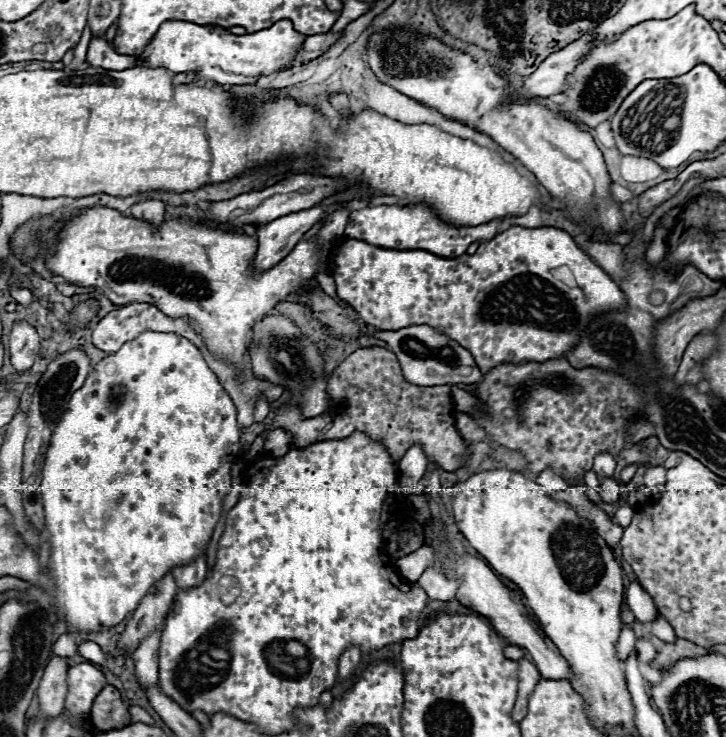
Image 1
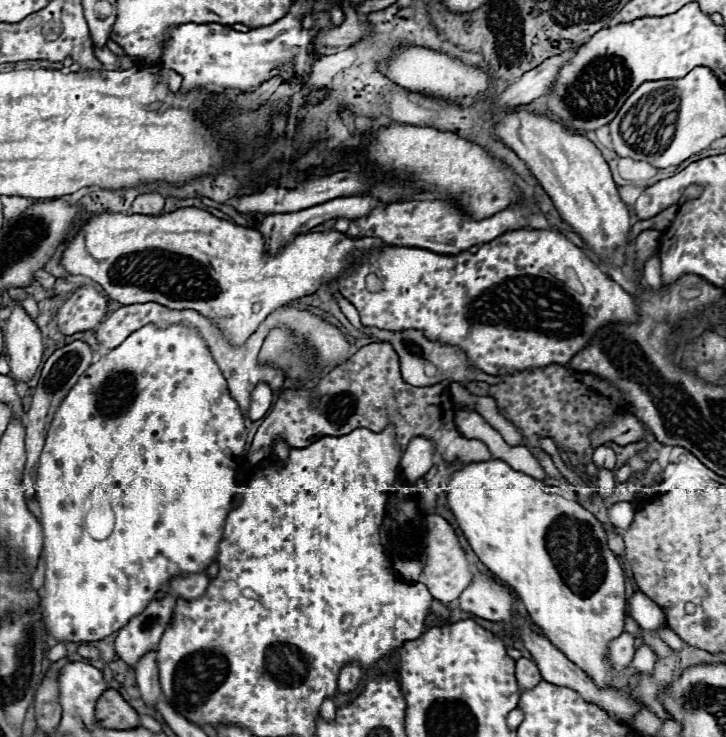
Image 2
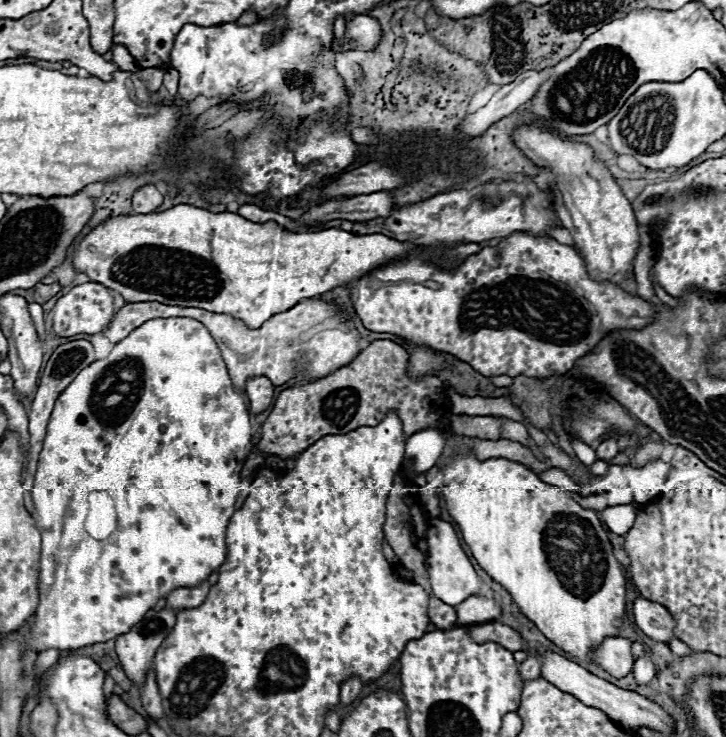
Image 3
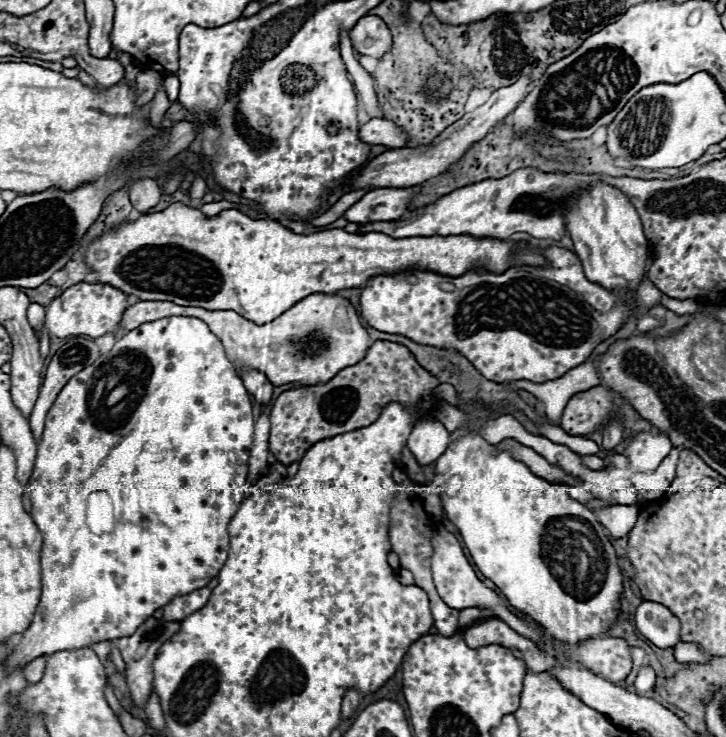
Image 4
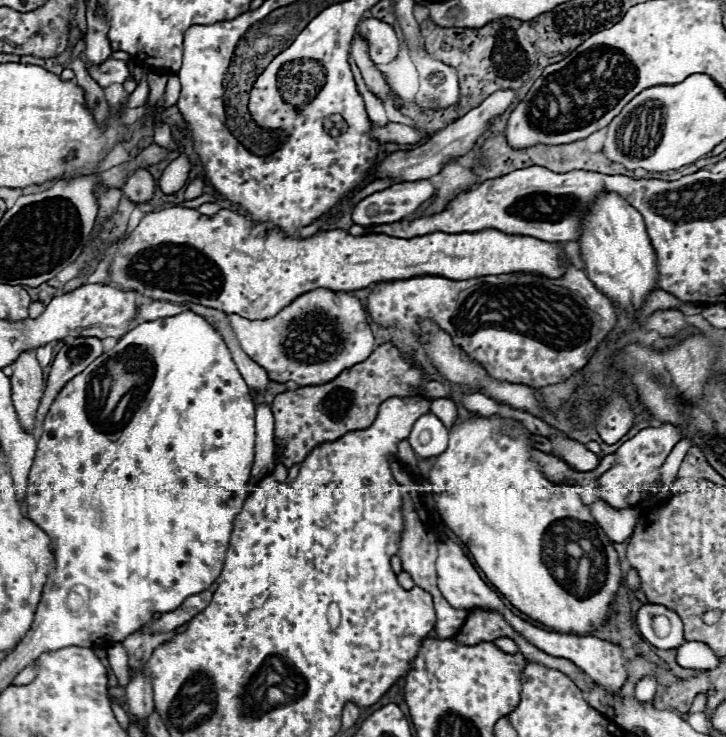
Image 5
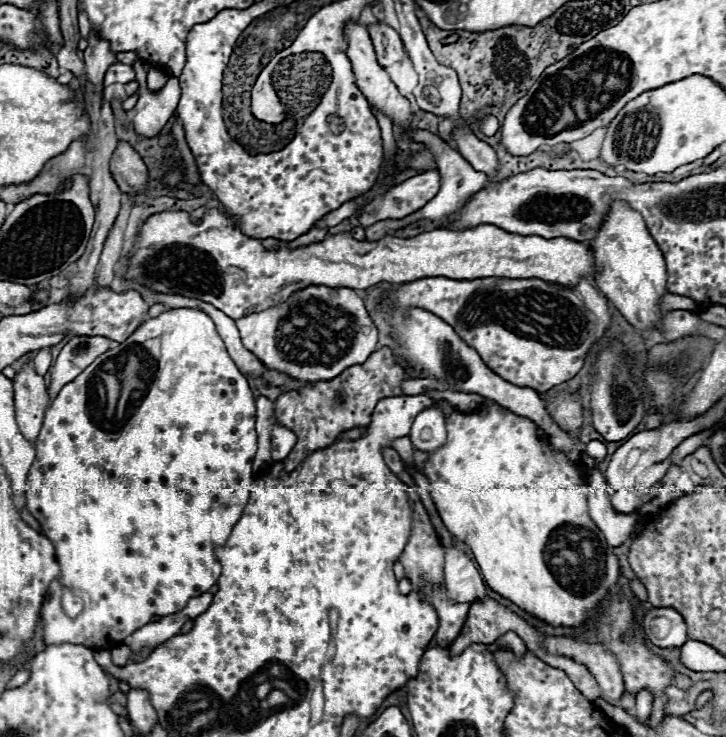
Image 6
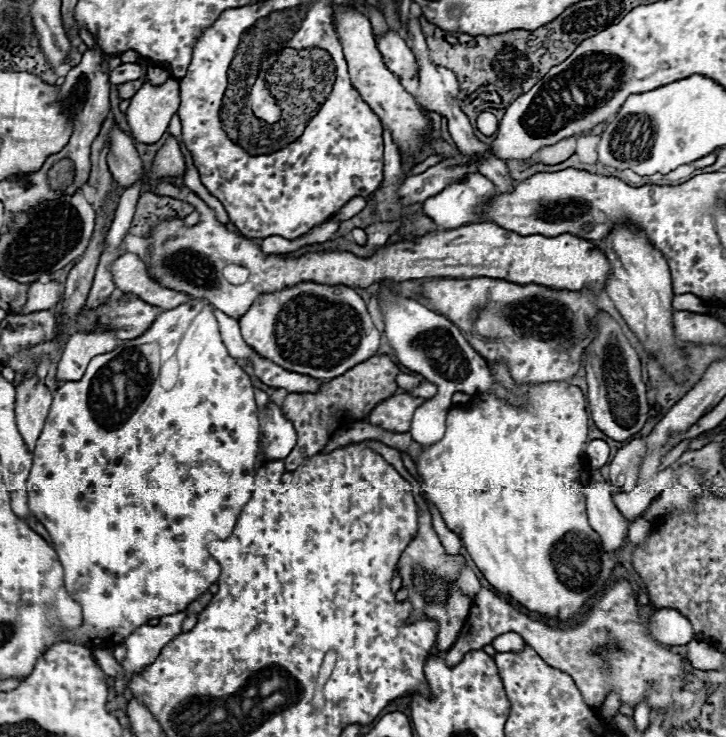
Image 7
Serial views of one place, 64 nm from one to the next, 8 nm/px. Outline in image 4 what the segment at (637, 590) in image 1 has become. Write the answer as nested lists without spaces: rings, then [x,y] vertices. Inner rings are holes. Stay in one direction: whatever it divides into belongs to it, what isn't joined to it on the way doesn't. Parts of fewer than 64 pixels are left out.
[[[642,602],[634,620],[636,628],[658,648],[672,648],[680,642],[680,620],[658,602]]]

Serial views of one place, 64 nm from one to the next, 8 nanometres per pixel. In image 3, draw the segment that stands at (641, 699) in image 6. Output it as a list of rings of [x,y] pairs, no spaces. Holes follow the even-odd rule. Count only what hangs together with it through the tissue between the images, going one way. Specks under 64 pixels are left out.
[[[644,652],[636,662],[634,662],[634,676],[638,684],[648,684],[656,674],[656,666],[650,660],[650,656]]]

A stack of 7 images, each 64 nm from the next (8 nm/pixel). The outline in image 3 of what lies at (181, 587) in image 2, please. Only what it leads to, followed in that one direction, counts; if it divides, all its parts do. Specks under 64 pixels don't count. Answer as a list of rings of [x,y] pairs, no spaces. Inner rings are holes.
[[[202,582],[198,586],[190,586],[190,588],[178,588],[178,590],[172,590],[166,598],[166,604],[174,610],[180,610],[180,608],[196,608],[204,602],[204,598],[208,596],[208,590],[210,590],[210,584],[208,582]]]

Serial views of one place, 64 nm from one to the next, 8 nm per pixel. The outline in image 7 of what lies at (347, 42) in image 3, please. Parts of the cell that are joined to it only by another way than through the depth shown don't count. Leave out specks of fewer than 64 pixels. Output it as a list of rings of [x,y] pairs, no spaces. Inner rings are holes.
[[[386,30],[382,36],[376,36],[376,46],[384,58],[384,64],[392,72],[402,76],[414,76],[418,72],[410,46],[396,30]]]

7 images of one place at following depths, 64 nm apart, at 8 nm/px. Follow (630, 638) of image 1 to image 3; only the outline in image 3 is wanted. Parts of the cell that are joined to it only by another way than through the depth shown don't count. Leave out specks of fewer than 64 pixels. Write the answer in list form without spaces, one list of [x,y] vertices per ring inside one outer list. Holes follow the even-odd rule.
[[[616,636],[616,638],[606,638],[600,648],[594,652],[594,662],[610,672],[614,678],[626,676],[632,666],[634,666],[634,656],[632,656],[632,640]]]

